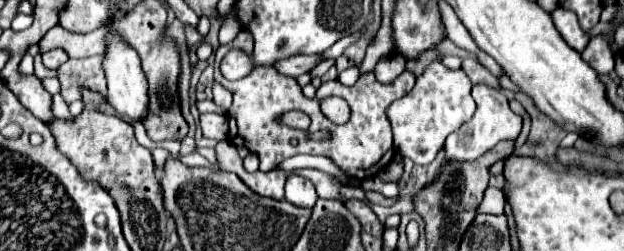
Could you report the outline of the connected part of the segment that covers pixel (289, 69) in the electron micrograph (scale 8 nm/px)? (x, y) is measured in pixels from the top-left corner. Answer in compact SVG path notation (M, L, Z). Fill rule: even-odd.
M299 55L299 57L289 57L289 59L281 59L279 63L275 63L273 67L277 67L279 73L285 73L289 77L299 77L307 71L311 71L315 65L319 63L319 55Z

